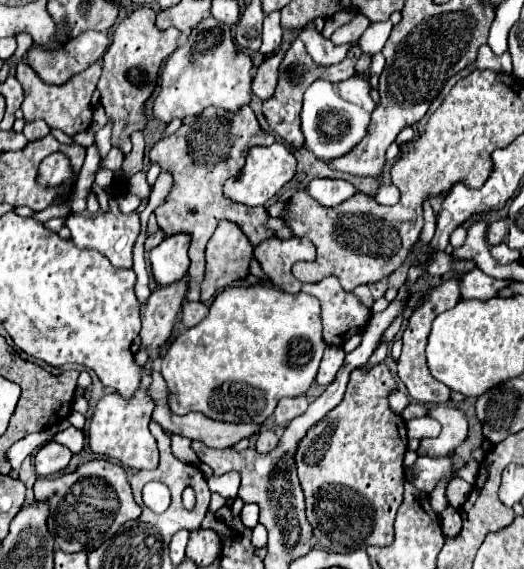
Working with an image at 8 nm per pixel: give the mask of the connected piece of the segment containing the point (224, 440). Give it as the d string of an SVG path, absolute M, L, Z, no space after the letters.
M152 370L152 384L148 386L148 394L150 398L154 400L154 412L152 412L152 420L158 422L166 432L170 434L180 434L180 436L186 436L186 438L192 438L192 440L202 440L204 444L208 444L210 448L230 448L232 444L236 444L238 440L242 438L250 438L254 432L258 432L258 426L256 424L228 424L228 422L218 422L218 420L212 420L212 418L206 418L202 412L190 412L190 414L184 414L184 416L176 416L170 412L170 406L168 406L168 398L170 398L170 390L166 386L166 380L162 378L160 372Z

